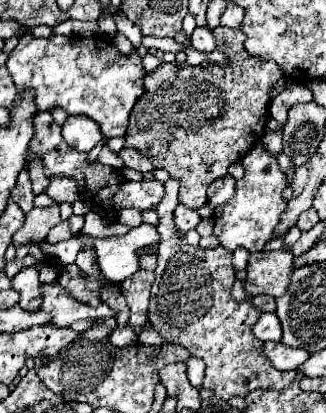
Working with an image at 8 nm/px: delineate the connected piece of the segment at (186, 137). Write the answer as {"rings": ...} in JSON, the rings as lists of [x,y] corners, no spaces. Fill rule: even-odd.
{"rings":[[[218,26],[218,28],[214,28],[214,38],[216,38],[216,48],[228,56],[228,64],[212,64],[212,66],[204,68],[204,66],[190,66],[190,64],[186,64],[186,62],[182,62],[182,64],[178,64],[178,62],[164,62],[164,64],[160,64],[156,70],[148,72],[148,74],[146,74],[146,80],[144,80],[146,92],[144,92],[144,94],[138,98],[138,102],[134,104],[134,108],[132,108],[132,112],[130,112],[130,120],[128,120],[128,130],[126,130],[126,136],[124,136],[128,148],[138,148],[138,152],[142,152],[156,168],[162,168],[162,170],[166,170],[172,178],[180,180],[180,198],[178,198],[178,202],[184,204],[184,206],[188,206],[188,208],[192,208],[192,210],[200,208],[200,206],[206,202],[206,186],[208,186],[212,180],[226,176],[228,166],[240,162],[242,156],[244,156],[256,142],[262,140],[262,132],[266,130],[266,122],[268,122],[268,118],[270,118],[270,110],[268,110],[268,108],[270,108],[270,90],[272,90],[272,86],[274,86],[278,80],[284,78],[284,76],[282,76],[282,70],[280,70],[274,62],[262,62],[260,58],[250,56],[250,54],[244,50],[244,40],[246,40],[246,36],[244,36],[244,32],[242,32],[240,28]]]}

